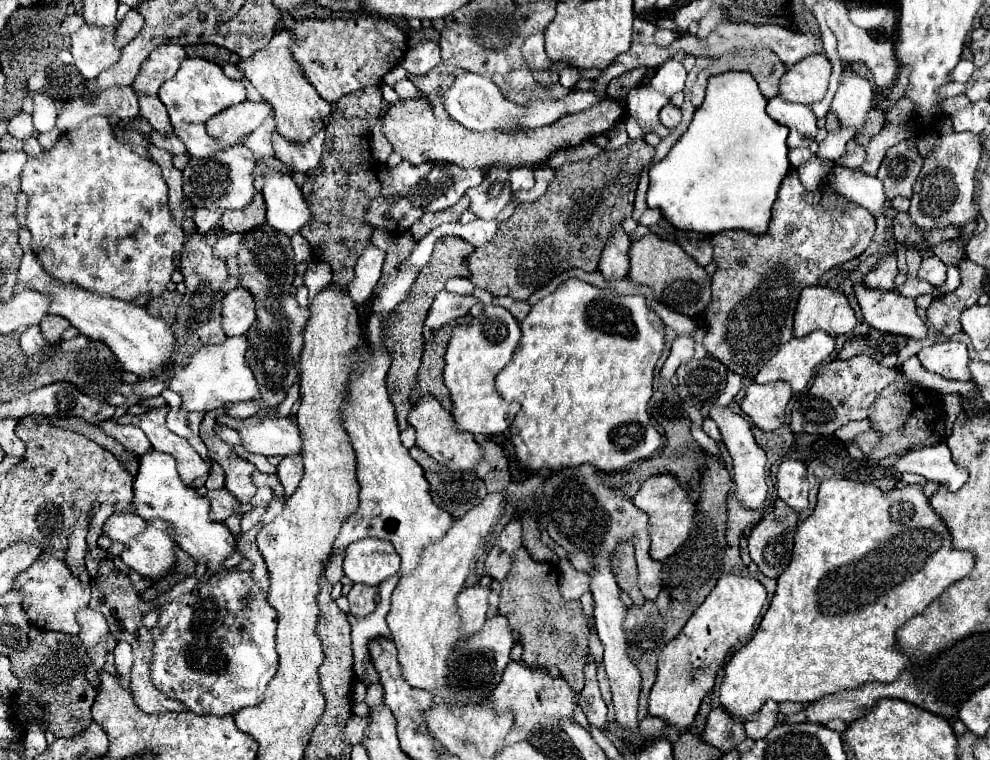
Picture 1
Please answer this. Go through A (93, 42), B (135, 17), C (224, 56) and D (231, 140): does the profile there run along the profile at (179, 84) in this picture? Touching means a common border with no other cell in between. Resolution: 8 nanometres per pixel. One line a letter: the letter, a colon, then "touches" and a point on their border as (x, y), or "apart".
A: apart
B: apart
C: touches (207, 59)
D: touches (225, 109)

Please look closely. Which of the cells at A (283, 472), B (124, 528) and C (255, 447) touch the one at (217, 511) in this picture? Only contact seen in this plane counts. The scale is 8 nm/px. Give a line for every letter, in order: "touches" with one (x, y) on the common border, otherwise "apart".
A: apart
B: apart
C: apart

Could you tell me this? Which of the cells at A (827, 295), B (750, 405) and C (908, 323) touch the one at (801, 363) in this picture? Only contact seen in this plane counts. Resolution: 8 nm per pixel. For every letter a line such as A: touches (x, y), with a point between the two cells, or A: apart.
A: touches (814, 331)
B: touches (776, 381)
C: apart

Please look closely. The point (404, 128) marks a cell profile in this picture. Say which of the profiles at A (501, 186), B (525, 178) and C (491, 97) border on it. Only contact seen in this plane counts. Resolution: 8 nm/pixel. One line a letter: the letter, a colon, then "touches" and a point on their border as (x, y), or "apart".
A: touches (497, 164)
B: touches (522, 166)
C: touches (466, 127)

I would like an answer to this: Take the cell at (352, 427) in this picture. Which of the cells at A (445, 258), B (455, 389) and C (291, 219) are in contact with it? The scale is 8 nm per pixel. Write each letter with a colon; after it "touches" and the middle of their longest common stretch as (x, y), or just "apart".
A: touches (391, 354)
B: apart
C: apart

